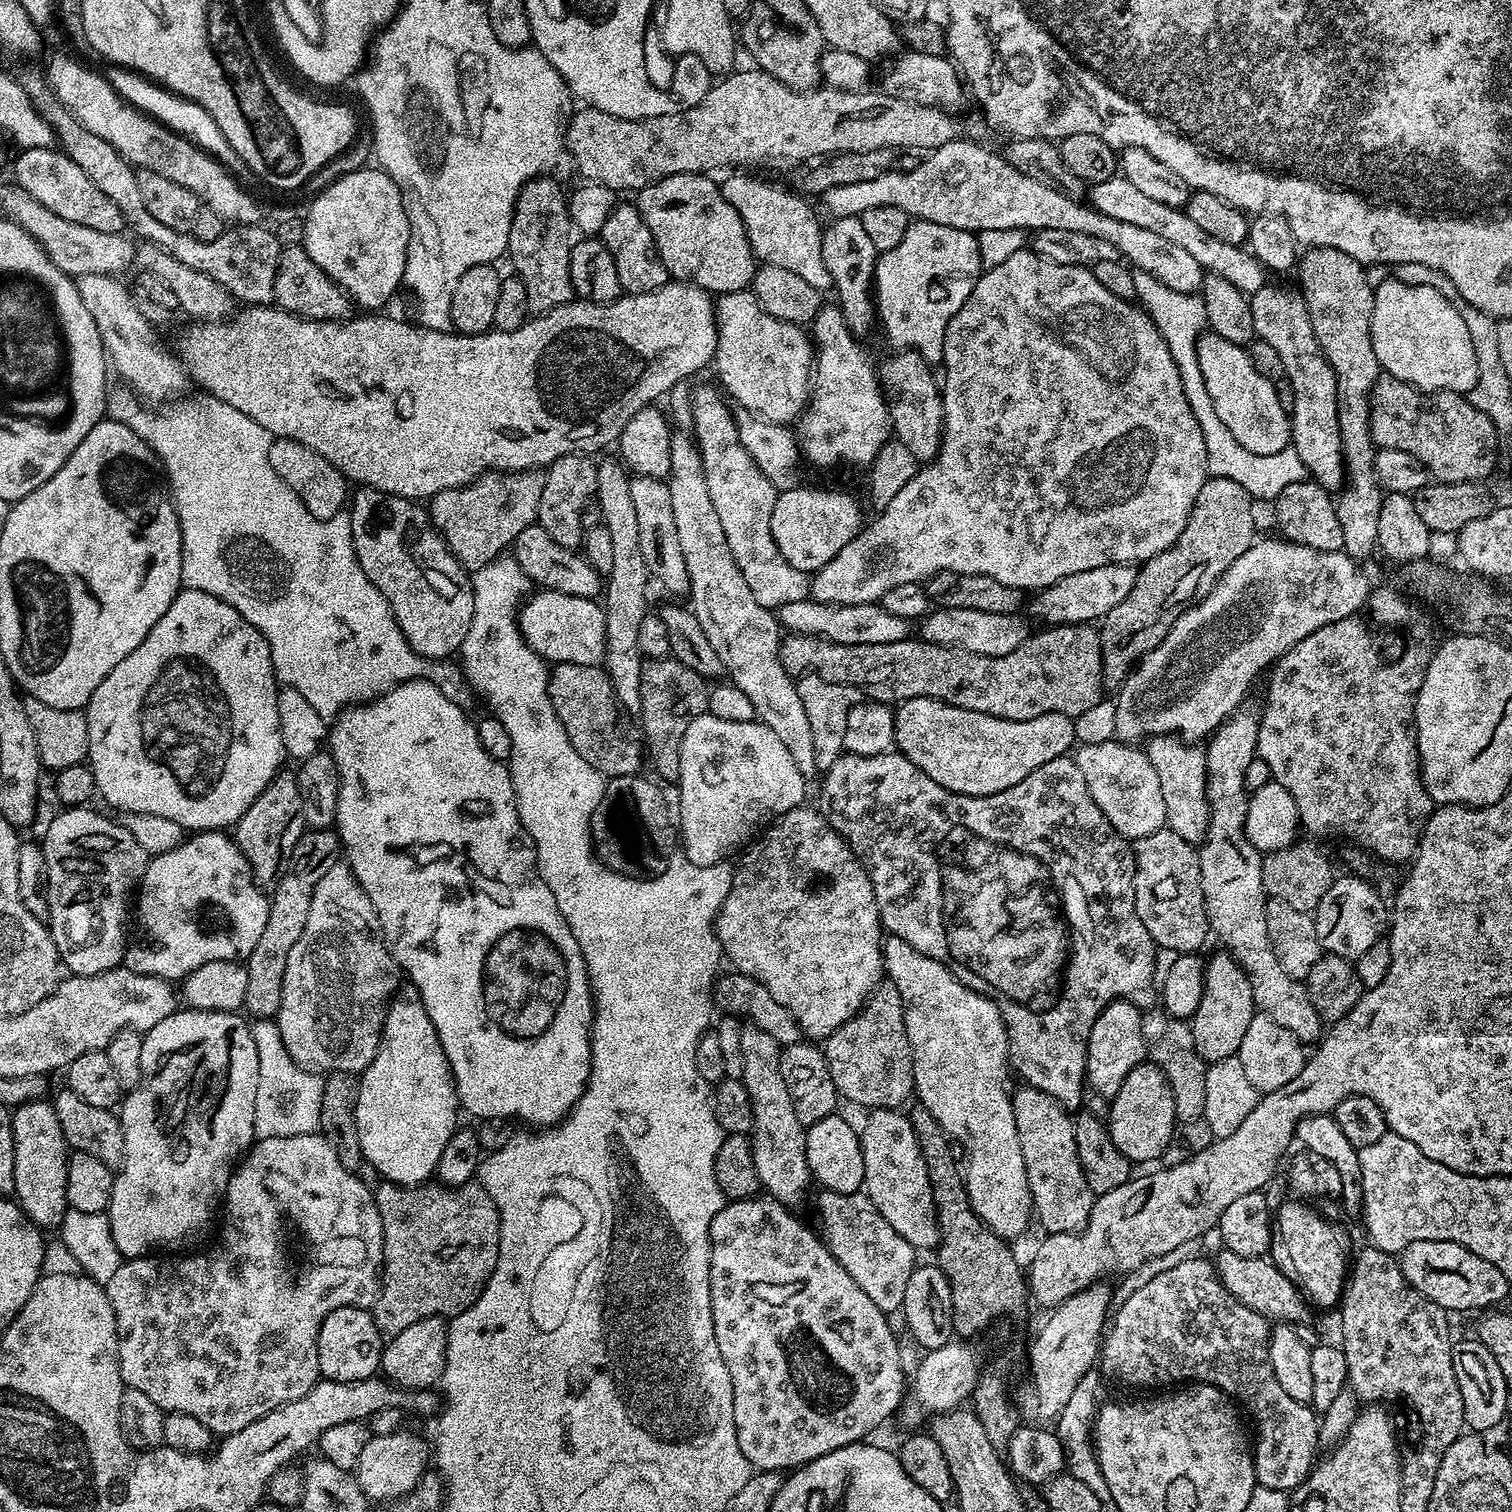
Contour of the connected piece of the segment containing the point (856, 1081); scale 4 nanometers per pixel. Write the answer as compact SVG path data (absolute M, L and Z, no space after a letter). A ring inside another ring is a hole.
M884 978L877 984L871 996L864 1001L863 1008L836 1031L823 1041L822 1051L824 1061L828 1064L830 1078L834 1082L837 1093L844 1096L852 1104L861 1104L864 1110L873 1108L899 1109L914 1092L914 1066L912 1065L912 1051L906 1034L906 1022L904 1021L904 1003L902 994L898 994L898 986L894 986L891 980Z

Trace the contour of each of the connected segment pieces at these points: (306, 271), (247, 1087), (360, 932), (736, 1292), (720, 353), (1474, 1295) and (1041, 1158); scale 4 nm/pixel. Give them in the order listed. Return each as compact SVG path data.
M303 244L281 247L272 299L275 307L292 312L302 320L347 320L354 308L350 297L306 254Z
M185 1007L163 1018L148 1032L143 1033L142 1042L142 1078L123 1097L118 1108L122 1134L124 1135L124 1163L120 1165L112 1182L112 1193L108 1203L108 1225L118 1246L121 1257L135 1258L155 1253L157 1250L172 1250L187 1240L192 1240L212 1220L212 1211L217 1211L224 1191L228 1188L228 1179L238 1161L247 1153L256 1140L254 1134L254 1102L258 1098L258 1046L252 1037L249 1021L236 1012L211 1012Z
M337 862L326 870L323 878L318 878L314 898L310 898L310 914L306 914L302 938L294 942L294 950L290 950L290 958L286 962L280 1008L274 1017L286 1050L298 1066L309 1072L363 1073L378 1050L388 1004L401 983L402 973L380 935L380 920L366 890L362 890L347 863Z
M760 1194L755 1198L725 1203L724 1208L718 1210L718 1214L710 1222L710 1310L714 1318L714 1338L718 1342L719 1352L722 1353L722 1362L726 1362L726 1370L730 1370L730 1382L734 1386L734 1426L738 1434L738 1446L742 1446L742 1454L752 1463L753 1469L762 1472L783 1473L785 1470L795 1470L801 1468L803 1464L809 1464L814 1458L822 1458L822 1454L830 1454L830 1450L838 1450L848 1444L863 1441L865 1438L871 1437L868 1435L883 1420L888 1420L891 1416L893 1419L897 1415L900 1405L906 1400L906 1373L902 1370L900 1361L901 1341L896 1340L895 1334L892 1333L892 1328L888 1325L889 1317L882 1310L878 1310L878 1306L874 1306L874 1302L870 1302L870 1298L866 1298L866 1294L862 1294L862 1286L858 1286L858 1282L854 1282L854 1278L850 1278L850 1274L846 1274L846 1270L842 1270L840 1263L828 1253L828 1247L825 1246L823 1239L815 1231L812 1233L792 1212L795 1211L789 1210L785 1205L779 1204L767 1195Z
M750 290L723 293L715 301L715 306L718 346L714 369L716 368L716 376L720 379L719 387L733 401L736 399L743 411L771 424L791 425L804 411L806 397L810 392L810 377L814 371L814 344L809 333L799 324L782 322L766 314L766 310L762 310L758 298Z
M1427 1240L1426 1242L1412 1242L1398 1254L1400 1269L1410 1286L1418 1290L1430 1302L1447 1310L1449 1313L1468 1312L1471 1308L1488 1310L1493 1306L1500 1306L1508 1296L1510 1282L1498 1266L1486 1262L1486 1258L1478 1258L1466 1246L1458 1242L1445 1240Z
M1020 1086L1011 1093L1014 1122L1018 1126L1018 1141L1021 1143L1022 1159L1025 1163L1026 1178L1029 1179L1029 1190L1032 1195L1032 1206L1035 1219L1045 1229L1045 1233L1080 1232L1086 1225L1092 1213L1094 1199L1090 1186L1084 1177L1080 1159L1076 1153L1074 1142L1074 1120L1050 1094L1042 1094L1042 1090Z

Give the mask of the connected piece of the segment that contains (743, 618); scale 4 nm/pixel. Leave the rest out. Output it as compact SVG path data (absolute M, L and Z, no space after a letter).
M676 430L672 432L672 441L670 442L670 470L666 477L666 483L670 490L670 506L674 510L674 523L678 530L678 539L682 545L682 558L686 558L686 570L688 571L688 592L692 601L690 607L693 614L698 618L698 622L702 626L702 631L706 634L706 639L710 641L710 646L714 646L714 654L718 654L718 658L722 658L722 666L725 673L730 677L731 683L738 686L738 690L742 690L742 694L746 694L746 698L750 698L750 702L754 702L756 707L756 720L764 724L770 730L774 730L774 734L778 734L778 738L782 738L782 742L786 745L786 751L790 754L790 758L794 758L794 763L798 765L798 770L806 778L812 778L812 775L818 772L816 767L816 759L814 758L814 742L810 739L810 722L806 719L806 710L802 707L802 698L798 698L798 690L796 689L796 680L789 676L788 671L782 666L782 658L780 657L780 642L782 639L782 625L775 615L769 609L758 606L758 602L754 599L754 594L750 594L750 586L746 586L746 578L742 578L742 570L738 570L738 562L734 562L734 554L730 554L730 542L726 542L726 534L722 530L722 521L718 518L718 510L714 510L714 502L710 502L710 490L706 490L706 474L702 466L702 458L700 457L700 449L697 448L695 439L691 435L682 433Z

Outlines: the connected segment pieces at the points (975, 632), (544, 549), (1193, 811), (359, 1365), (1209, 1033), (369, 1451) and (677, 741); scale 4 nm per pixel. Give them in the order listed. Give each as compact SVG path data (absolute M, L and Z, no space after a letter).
M936 608L919 621L919 639L946 646L966 650L970 654L986 654L990 658L998 658L1002 654L1010 654L1010 650L1018 650L1022 642L1030 635L1028 624L1020 614L986 614L986 610L950 610Z
M538 522L532 524L518 538L510 549L510 554L518 562L518 566L528 575L533 585L558 594L574 594L574 598L596 600L602 592L602 574L590 566L590 562L579 551L563 548L546 534L546 530Z
M1172 734L1151 737L1147 744L1146 753L1158 774L1158 782L1161 783L1162 797L1166 804L1167 828L1178 834L1178 838L1186 838L1186 842L1193 846L1199 845L1208 829L1208 767L1204 757L1205 749L1189 746Z
M339 1308L329 1312L322 1322L318 1342L318 1366L323 1379L334 1382L358 1382L377 1375L382 1351L382 1333L371 1311L366 1308Z
M1217 950L1212 957L1207 957L1204 966L1204 993L1198 1002L1198 1010L1190 1018L1194 1046L1202 1059L1213 1064L1222 1058L1237 1055L1242 1046L1242 1037L1250 1026L1250 1018L1256 1015L1258 1009L1254 994L1242 966L1238 966L1236 959L1223 950Z
M401 1430L385 1436L373 1436L362 1450L362 1458L358 1458L358 1466L354 1475L358 1486L365 1492L369 1501L384 1500L391 1502L400 1499L424 1476L430 1468L430 1444L412 1432Z
M665 658L644 661L644 669L640 675L642 702L638 719L640 719L640 728L644 731L642 744L646 749L647 759L648 756L652 759L652 768L661 781L676 782L680 779L682 734L686 734L686 726L690 726L694 718L703 716L708 711L710 688L709 685L704 684L707 684L705 677L677 660Z

